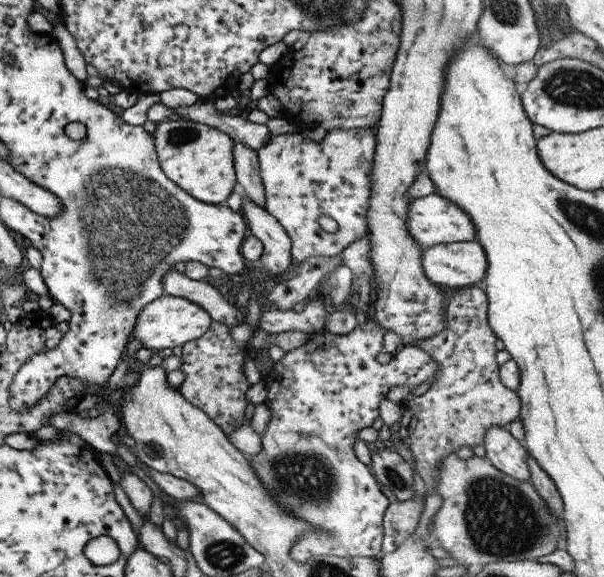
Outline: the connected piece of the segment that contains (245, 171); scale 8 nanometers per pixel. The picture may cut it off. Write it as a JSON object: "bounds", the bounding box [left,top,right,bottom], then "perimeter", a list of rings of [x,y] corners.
{"bounds":[232,140,265,209],"perimeter":[[[234,140],[232,156],[237,189],[265,209],[265,193],[259,176],[257,153],[240,143],[240,140]]]}

